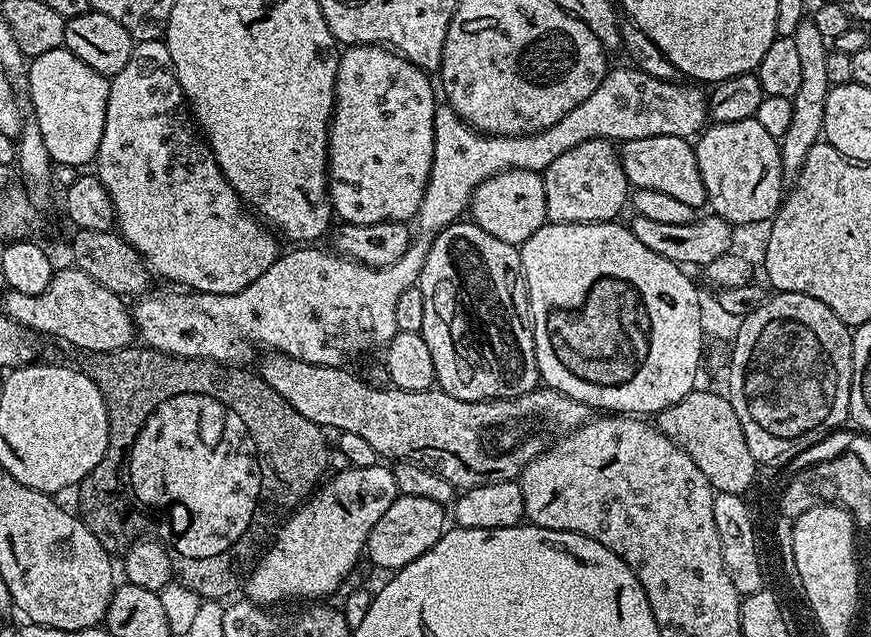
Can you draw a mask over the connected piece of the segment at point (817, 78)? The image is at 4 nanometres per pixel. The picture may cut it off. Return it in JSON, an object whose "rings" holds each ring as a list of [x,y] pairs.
{"rings":[[[812,18],[804,19],[791,37],[794,46],[798,46],[798,62],[802,66],[802,78],[796,95],[791,97],[792,117],[790,118],[790,126],[779,141],[779,146],[780,157],[785,169],[798,170],[804,164],[810,146],[814,146],[821,139],[824,131],[824,103],[830,87],[826,74],[826,62],[830,48],[822,33],[818,31],[815,19]]]}

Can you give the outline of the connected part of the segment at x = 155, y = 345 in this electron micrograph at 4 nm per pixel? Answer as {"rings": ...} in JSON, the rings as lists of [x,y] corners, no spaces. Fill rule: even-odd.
{"rings":[[[627,66],[628,68],[613,67],[611,71],[604,77],[604,81],[598,86],[598,90],[594,90],[594,94],[590,94],[590,98],[586,98],[586,102],[578,102],[578,106],[574,106],[574,110],[570,110],[570,114],[566,114],[561,120],[556,122],[554,126],[544,129],[543,132],[529,132],[526,136],[490,136],[483,132],[477,132],[471,124],[467,124],[465,120],[460,119],[456,115],[456,111],[451,106],[437,107],[436,117],[434,118],[434,158],[432,159],[432,169],[430,170],[430,178],[428,185],[424,191],[424,204],[420,207],[418,213],[418,221],[420,220],[420,229],[415,229],[412,237],[412,243],[408,245],[406,254],[402,254],[402,258],[398,258],[398,262],[388,264],[384,268],[371,268],[365,264],[359,264],[354,259],[351,259],[343,254],[337,254],[335,251],[323,252],[322,249],[316,248],[320,246],[296,246],[293,252],[285,251],[283,254],[277,256],[276,260],[270,266],[270,270],[266,270],[266,274],[262,274],[262,278],[258,278],[254,282],[250,282],[250,286],[246,286],[242,290],[238,290],[234,294],[210,294],[209,292],[194,292],[191,290],[172,290],[176,292],[155,292],[149,291],[147,294],[141,295],[134,304],[134,328],[140,336],[145,340],[143,342],[149,349],[155,352],[165,352],[168,356],[181,356],[183,360],[219,360],[221,362],[236,362],[239,361],[239,356],[247,350],[248,344],[261,344],[262,347],[268,348],[264,350],[271,350],[272,352],[280,352],[283,356],[293,356],[302,362],[310,362],[311,364],[325,364],[326,366],[334,366],[335,368],[343,368],[351,365],[351,360],[356,360],[359,356],[364,356],[367,352],[372,352],[375,348],[383,349],[388,343],[396,337],[396,323],[394,322],[394,306],[398,304],[398,297],[402,294],[402,290],[413,287],[420,279],[420,271],[426,262],[426,254],[430,254],[430,246],[434,242],[436,235],[444,228],[449,228],[450,225],[457,223],[461,219],[460,216],[465,215],[466,209],[471,205],[472,194],[476,191],[476,187],[487,180],[488,177],[496,175],[497,172],[504,171],[505,168],[521,168],[522,170],[530,170],[531,172],[543,173],[544,169],[550,166],[550,162],[554,162],[554,158],[559,156],[568,156],[579,144],[584,144],[587,140],[620,140],[619,142],[627,142],[630,140],[637,140],[638,138],[654,138],[655,136],[682,136],[685,138],[692,138],[697,135],[705,127],[706,124],[706,96],[705,93],[700,93],[698,89],[691,83],[680,84],[681,82],[673,82],[671,80],[659,80],[645,72],[639,72],[634,66]]]}

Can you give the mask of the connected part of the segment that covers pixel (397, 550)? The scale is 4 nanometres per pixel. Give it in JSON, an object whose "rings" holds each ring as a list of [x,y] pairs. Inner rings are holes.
{"rings":[[[399,495],[370,530],[366,547],[367,559],[371,560],[377,569],[405,568],[410,562],[414,562],[414,558],[426,554],[426,550],[430,550],[430,546],[434,546],[434,542],[438,542],[438,538],[444,535],[444,516],[446,520],[445,505],[430,502],[430,498]]]}

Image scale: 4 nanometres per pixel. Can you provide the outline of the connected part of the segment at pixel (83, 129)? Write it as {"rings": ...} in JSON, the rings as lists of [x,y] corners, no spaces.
{"rings":[[[55,48],[41,56],[31,57],[28,66],[28,98],[32,101],[32,116],[42,130],[42,142],[50,154],[53,165],[88,164],[96,158],[96,151],[102,142],[102,130],[106,126],[106,102],[108,101],[109,77],[98,74],[82,58],[67,48]]]}

